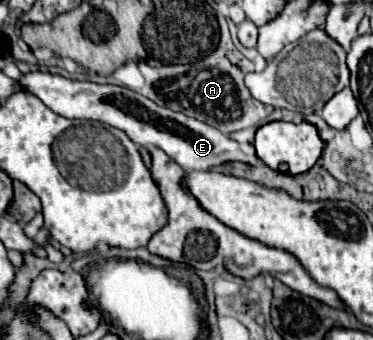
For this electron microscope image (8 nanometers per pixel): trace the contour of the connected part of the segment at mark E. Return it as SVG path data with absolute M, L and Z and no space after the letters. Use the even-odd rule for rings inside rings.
M42 71L22 75L20 85L24 85L28 93L36 95L46 107L50 107L58 115L64 115L66 119L100 121L104 125L124 131L130 137L130 141L134 141L136 145L162 149L184 171L192 171L192 169L208 171L208 169L214 169L214 167L230 163L230 161L240 161L240 163L246 163L252 167L262 163L256 155L246 155L234 139L226 137L218 129L214 129L198 119L186 117L184 113L174 113L168 107L160 107L154 101L150 101L150 99L142 97L140 93L126 89L126 87L98 85L98 83L90 83L90 81L72 81L72 79L52 75L52 73L42 73Z

